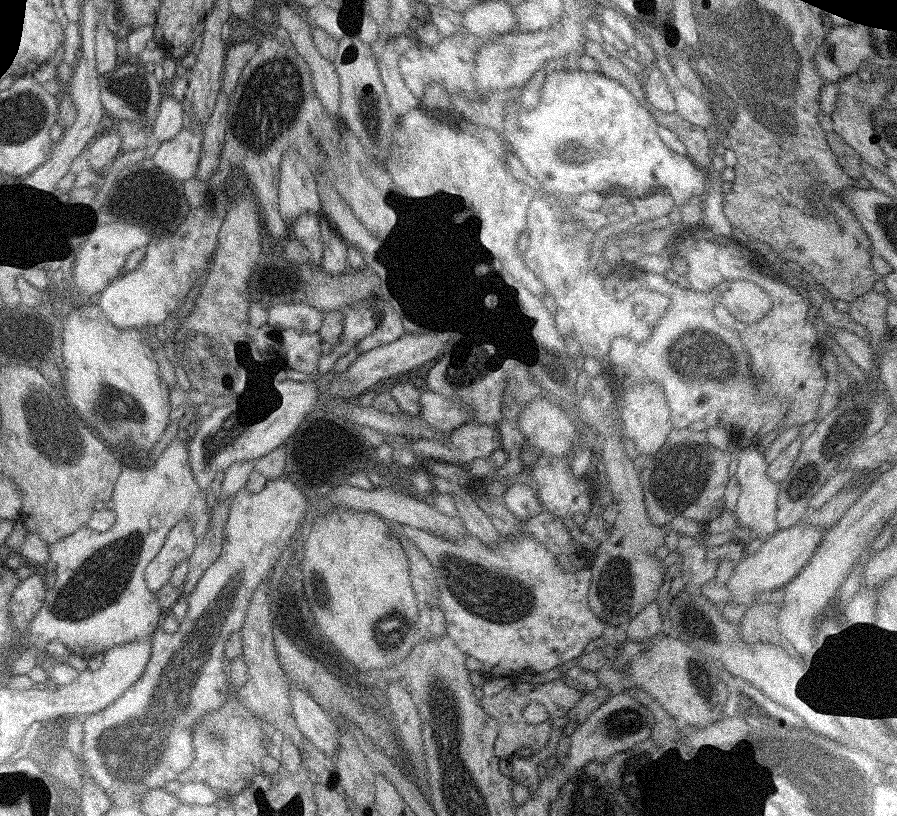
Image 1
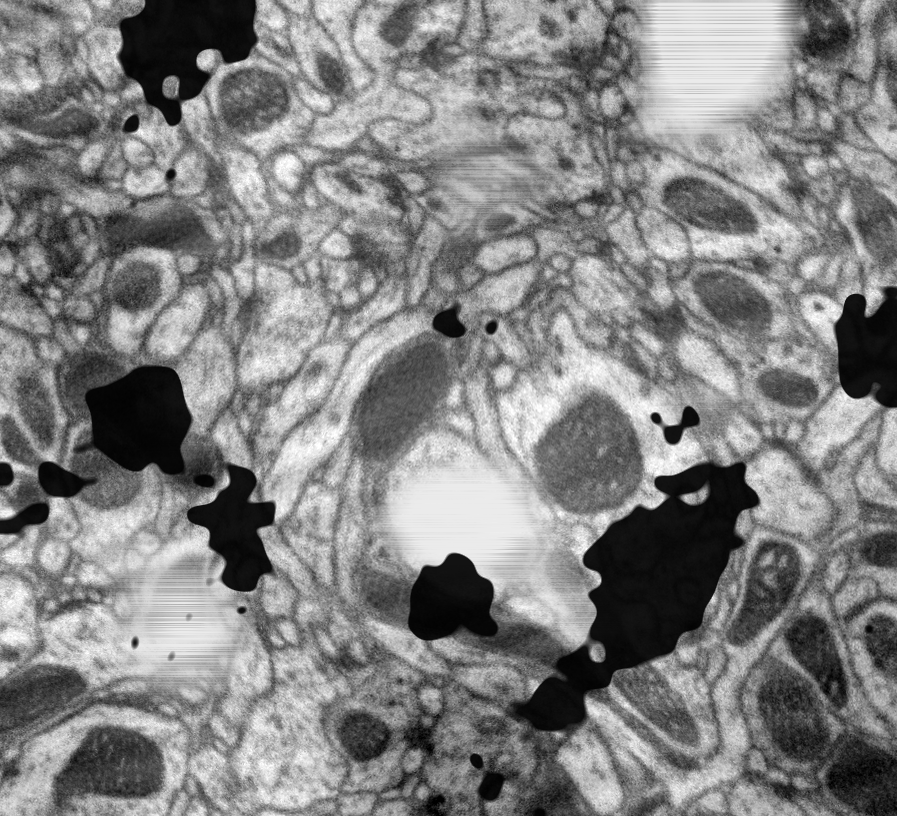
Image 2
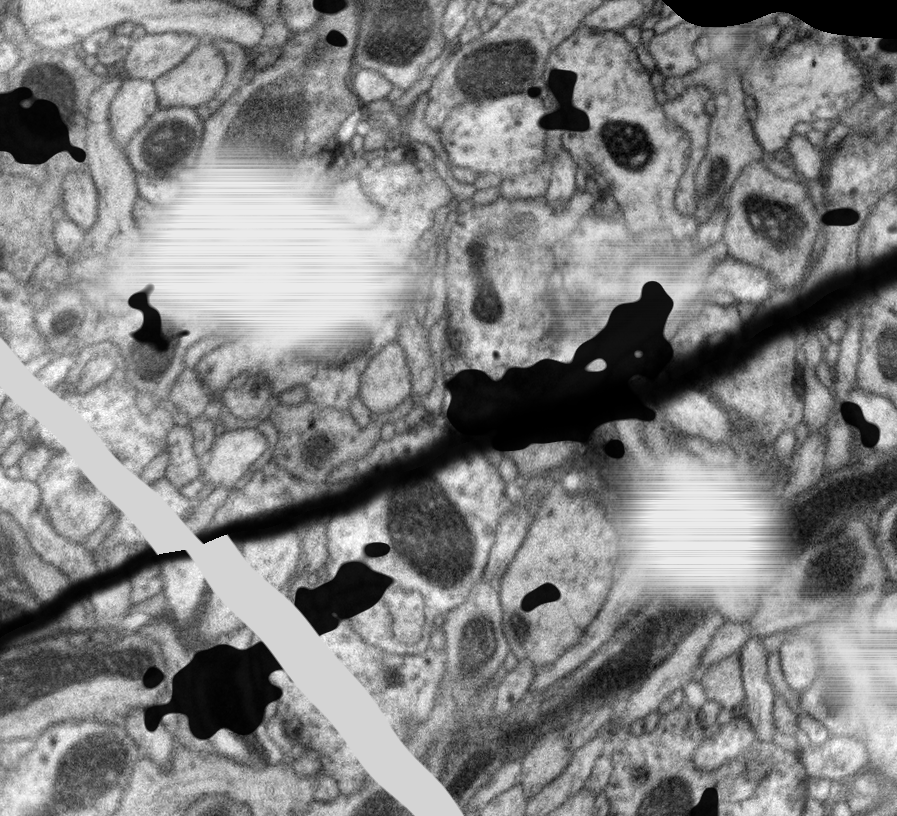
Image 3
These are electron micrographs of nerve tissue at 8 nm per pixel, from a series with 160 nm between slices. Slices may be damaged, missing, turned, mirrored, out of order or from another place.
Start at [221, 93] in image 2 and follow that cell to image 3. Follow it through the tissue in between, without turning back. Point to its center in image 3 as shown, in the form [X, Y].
[770, 222]

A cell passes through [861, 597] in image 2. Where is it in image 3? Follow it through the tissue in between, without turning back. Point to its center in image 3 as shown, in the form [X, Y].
[154, 743]

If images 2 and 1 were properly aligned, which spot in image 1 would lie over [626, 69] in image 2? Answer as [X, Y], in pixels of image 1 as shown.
[668, 207]

